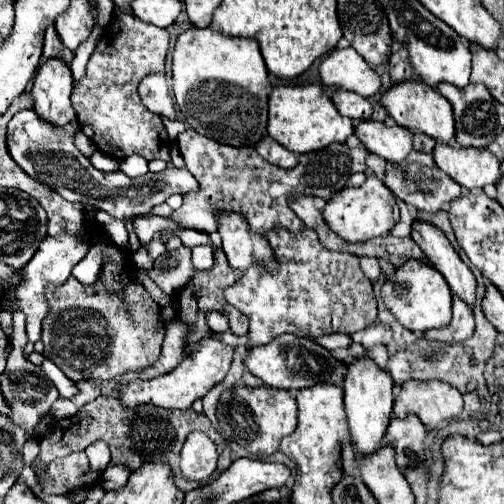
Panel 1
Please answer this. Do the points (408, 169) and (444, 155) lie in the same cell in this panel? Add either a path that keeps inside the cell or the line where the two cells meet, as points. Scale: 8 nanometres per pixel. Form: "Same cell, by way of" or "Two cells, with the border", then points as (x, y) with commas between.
Two cells, with the border (432, 154), (437, 166), (455, 180), (457, 184), (460, 184), (463, 190)

